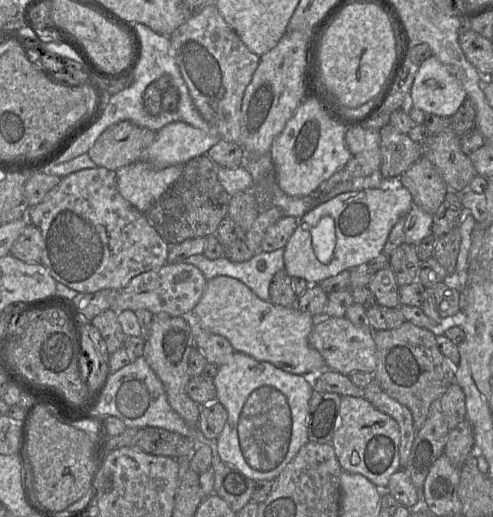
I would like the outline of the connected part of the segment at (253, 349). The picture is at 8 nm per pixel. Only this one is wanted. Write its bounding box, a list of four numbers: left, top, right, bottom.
[188,276,329,375]

